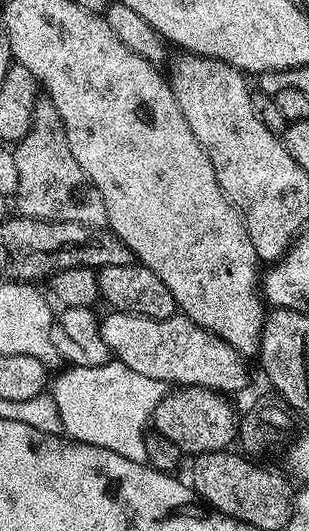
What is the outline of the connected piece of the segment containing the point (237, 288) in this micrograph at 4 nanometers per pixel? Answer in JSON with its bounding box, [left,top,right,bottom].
[43,17,266,357]

